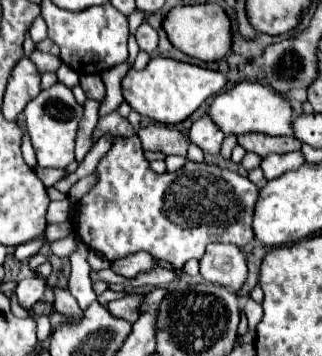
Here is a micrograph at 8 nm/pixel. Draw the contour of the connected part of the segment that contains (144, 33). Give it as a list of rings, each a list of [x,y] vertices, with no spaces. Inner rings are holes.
[[[142,22],[138,26],[138,30],[136,30],[136,40],[138,40],[140,50],[154,52],[156,50],[156,44],[158,44],[158,32],[148,22]]]

